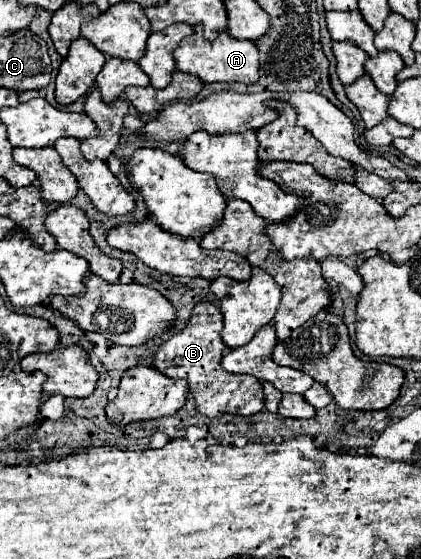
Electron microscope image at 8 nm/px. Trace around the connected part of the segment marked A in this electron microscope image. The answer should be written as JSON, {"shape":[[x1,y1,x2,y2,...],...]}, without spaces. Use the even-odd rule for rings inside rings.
{"shape":[[195,27,193,37,185,39,175,49,173,55,175,55,175,61,177,61,177,69,197,75,203,83,213,83,213,81,219,81,219,83,235,83,235,81,239,81,239,83,257,83,257,79,259,79,259,51,257,51,255,43,249,41,249,39,235,39,227,31,221,31,215,37,215,41,207,41,201,33,197,33,197,27]]}

